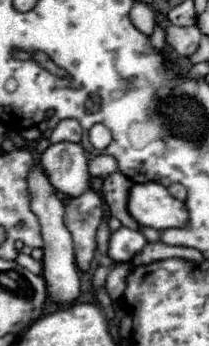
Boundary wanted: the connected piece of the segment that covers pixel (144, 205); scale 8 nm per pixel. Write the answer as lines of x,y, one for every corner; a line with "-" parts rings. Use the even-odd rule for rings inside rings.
156,181
132,185
128,211
140,225
154,229
182,227
188,221
188,211
184,203
174,199
168,189

